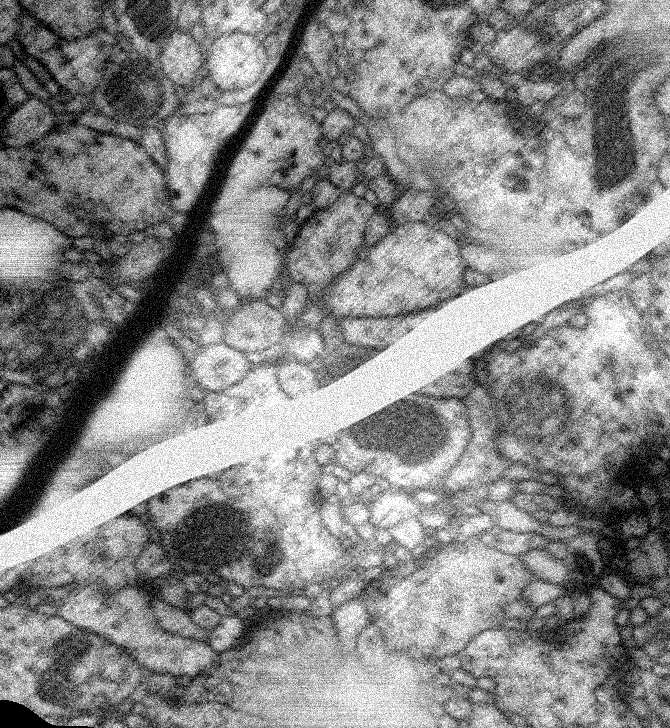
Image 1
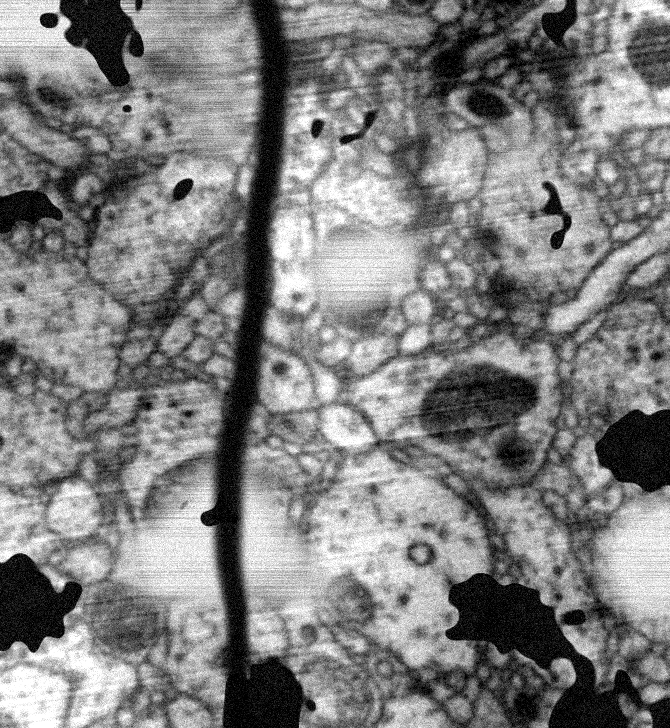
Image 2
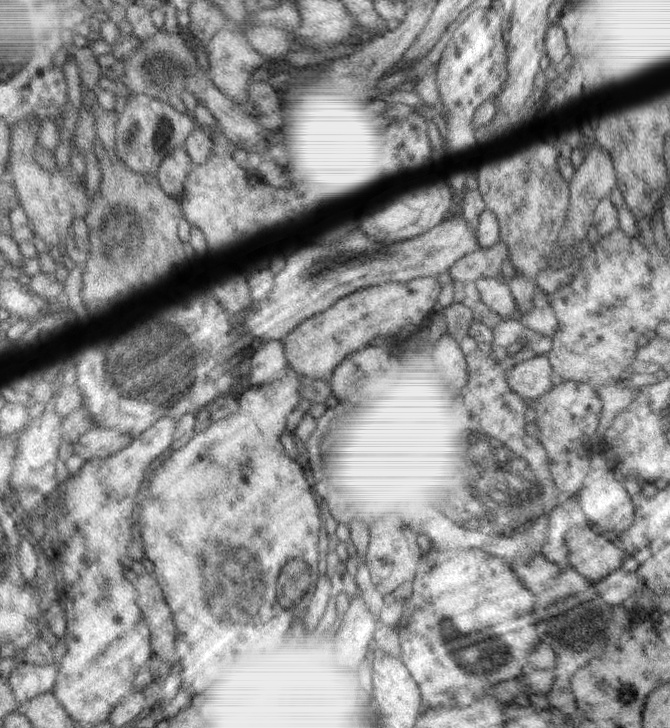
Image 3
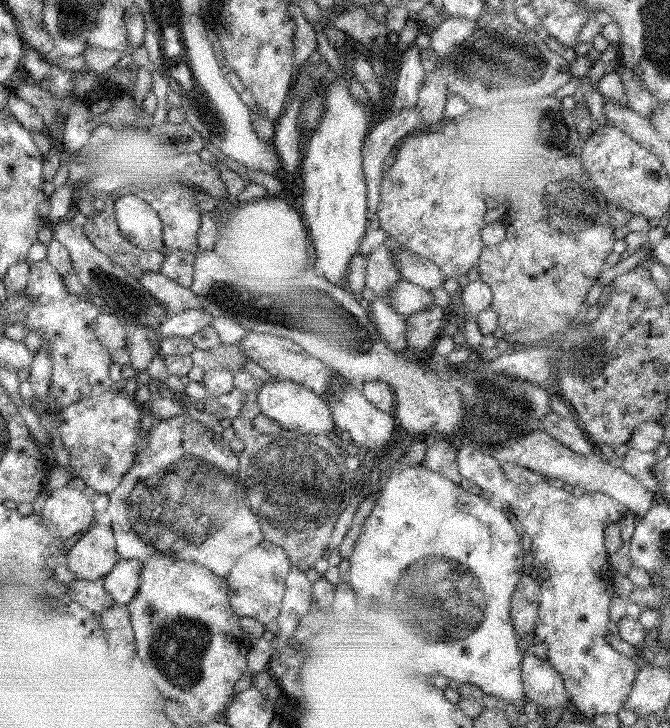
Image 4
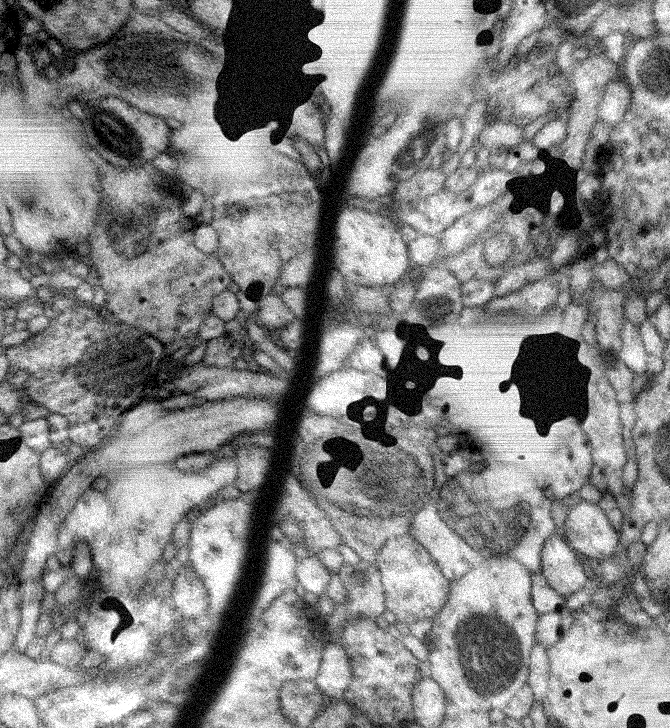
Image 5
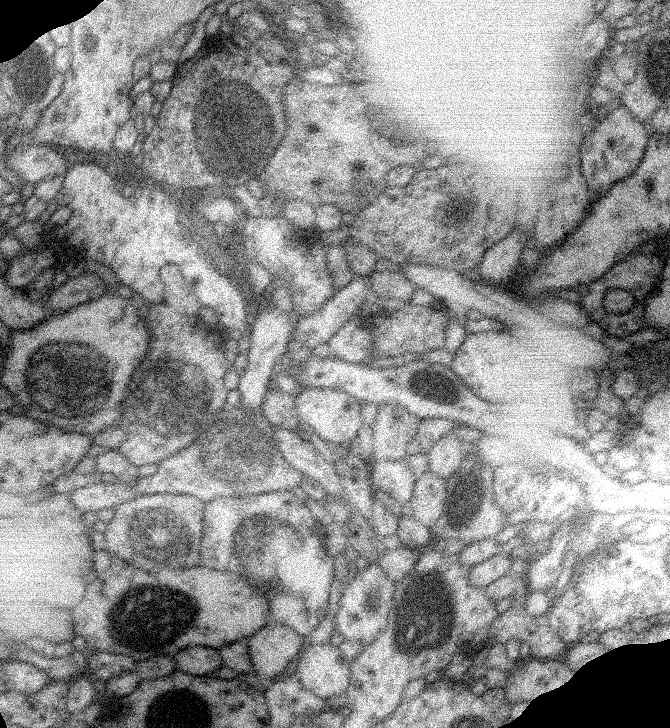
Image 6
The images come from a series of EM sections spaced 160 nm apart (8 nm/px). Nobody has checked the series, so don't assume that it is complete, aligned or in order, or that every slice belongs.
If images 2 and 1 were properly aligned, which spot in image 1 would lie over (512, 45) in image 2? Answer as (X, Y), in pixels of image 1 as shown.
(630, 609)

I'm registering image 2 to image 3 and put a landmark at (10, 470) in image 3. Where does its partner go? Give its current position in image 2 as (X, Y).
(624, 499)

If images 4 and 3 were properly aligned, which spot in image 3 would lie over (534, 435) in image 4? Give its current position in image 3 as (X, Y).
(108, 394)

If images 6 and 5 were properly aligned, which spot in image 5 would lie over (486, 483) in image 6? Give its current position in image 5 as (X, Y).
(473, 302)

